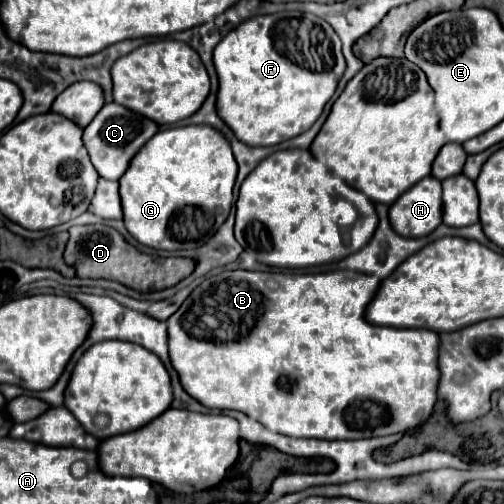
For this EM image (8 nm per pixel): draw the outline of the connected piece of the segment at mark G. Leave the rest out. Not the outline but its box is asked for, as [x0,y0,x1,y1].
[121,125,237,251]

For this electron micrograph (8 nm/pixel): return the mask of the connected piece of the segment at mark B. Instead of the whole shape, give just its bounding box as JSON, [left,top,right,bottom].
[167,271,439,439]

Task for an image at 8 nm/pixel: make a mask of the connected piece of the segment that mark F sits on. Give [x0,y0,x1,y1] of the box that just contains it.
[213,11,345,147]

